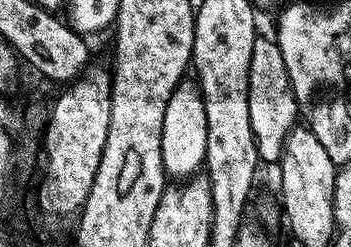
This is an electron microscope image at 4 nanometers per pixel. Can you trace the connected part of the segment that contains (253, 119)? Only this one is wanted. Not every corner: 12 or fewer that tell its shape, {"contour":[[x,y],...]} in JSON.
{"contour":[[257,38],[249,122],[260,161],[282,161],[297,105],[274,39]]}

